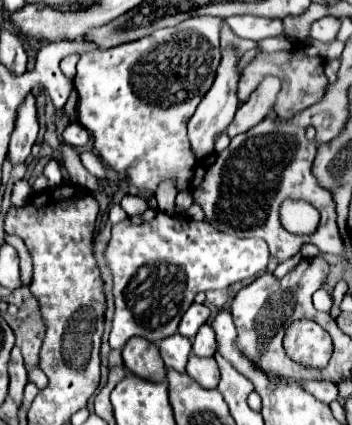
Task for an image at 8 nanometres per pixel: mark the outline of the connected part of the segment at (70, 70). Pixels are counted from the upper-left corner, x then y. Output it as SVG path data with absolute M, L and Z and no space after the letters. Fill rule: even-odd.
M70 54L66 56L62 62L60 62L60 68L62 72L68 76L68 78L74 78L76 75L76 65L78 63L78 54Z

